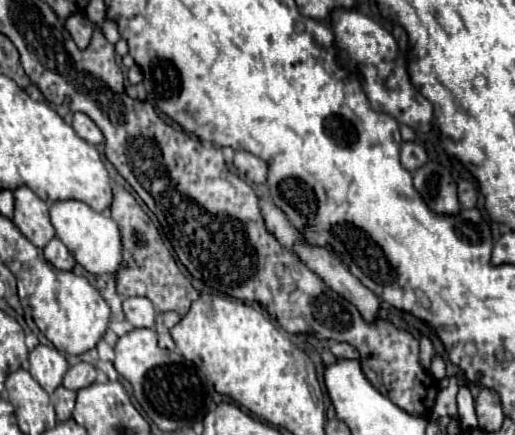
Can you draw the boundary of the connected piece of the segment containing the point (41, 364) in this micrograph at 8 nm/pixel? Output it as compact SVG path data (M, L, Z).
M36 345L30 351L30 375L42 385L46 393L54 393L66 371L68 361L54 347Z

